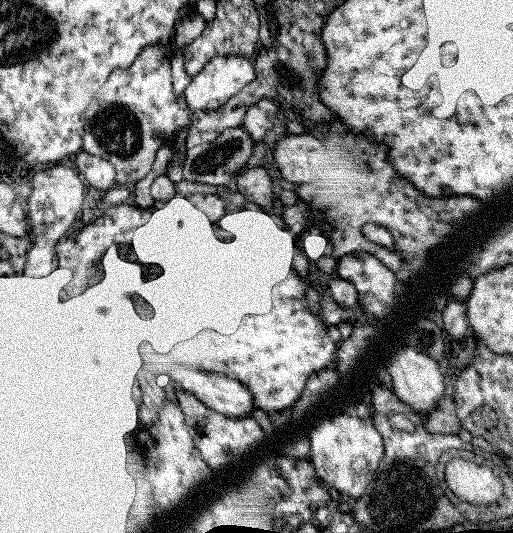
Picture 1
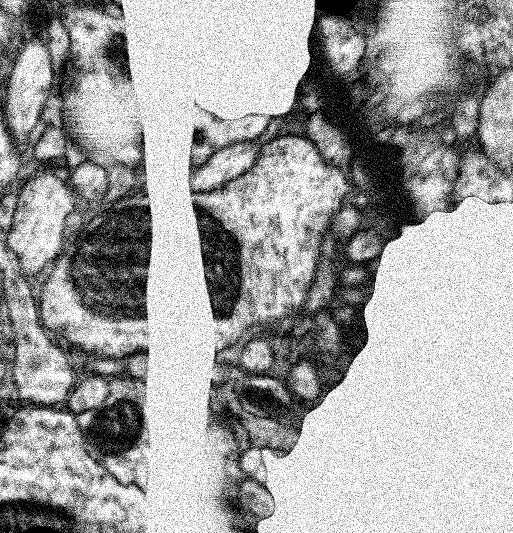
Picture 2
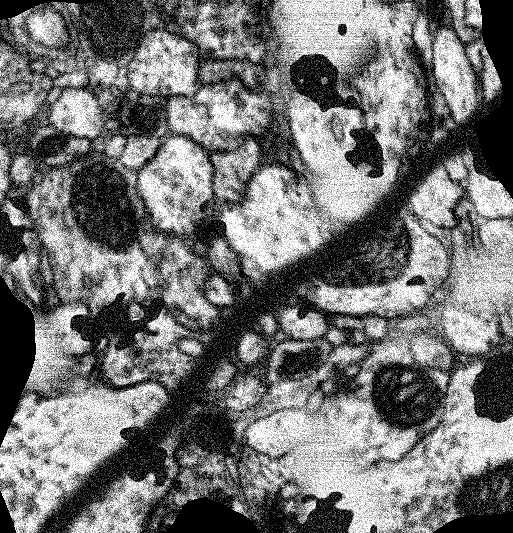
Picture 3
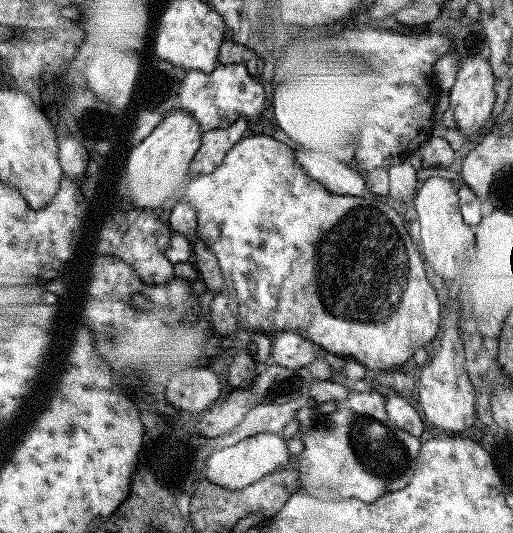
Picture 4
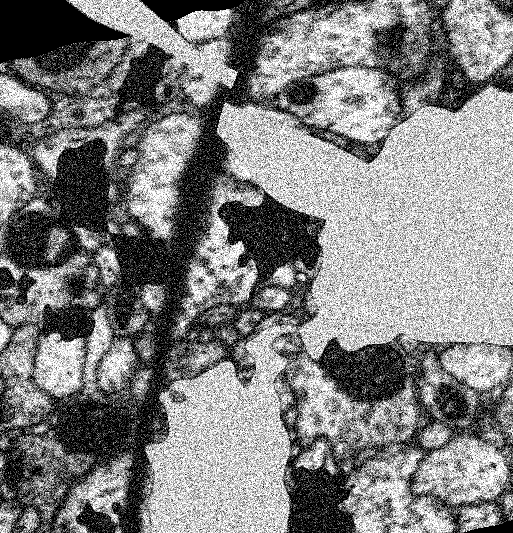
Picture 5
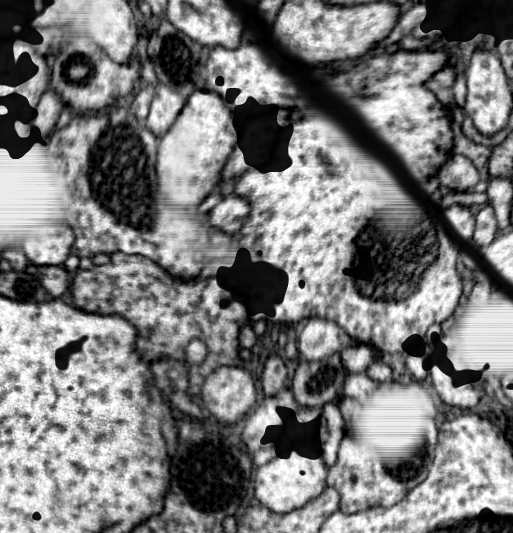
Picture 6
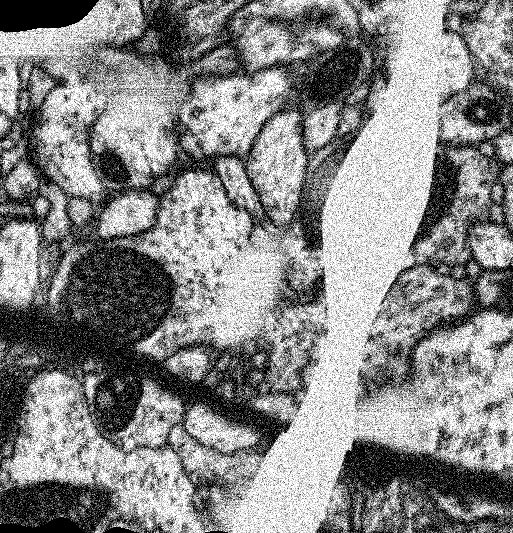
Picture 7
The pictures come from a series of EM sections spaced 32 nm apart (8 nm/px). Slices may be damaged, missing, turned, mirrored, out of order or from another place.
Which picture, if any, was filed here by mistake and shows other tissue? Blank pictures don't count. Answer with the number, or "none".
none

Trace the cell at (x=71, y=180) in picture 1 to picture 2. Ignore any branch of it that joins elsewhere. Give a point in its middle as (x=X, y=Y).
(x=43, y=375)

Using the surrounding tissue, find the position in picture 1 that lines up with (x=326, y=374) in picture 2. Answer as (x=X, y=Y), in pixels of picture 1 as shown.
(x=278, y=189)

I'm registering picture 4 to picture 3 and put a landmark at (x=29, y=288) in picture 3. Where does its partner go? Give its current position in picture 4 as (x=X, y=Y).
(x=63, y=250)

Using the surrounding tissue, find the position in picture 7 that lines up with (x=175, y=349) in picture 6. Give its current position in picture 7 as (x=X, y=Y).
(x=375, y=381)

